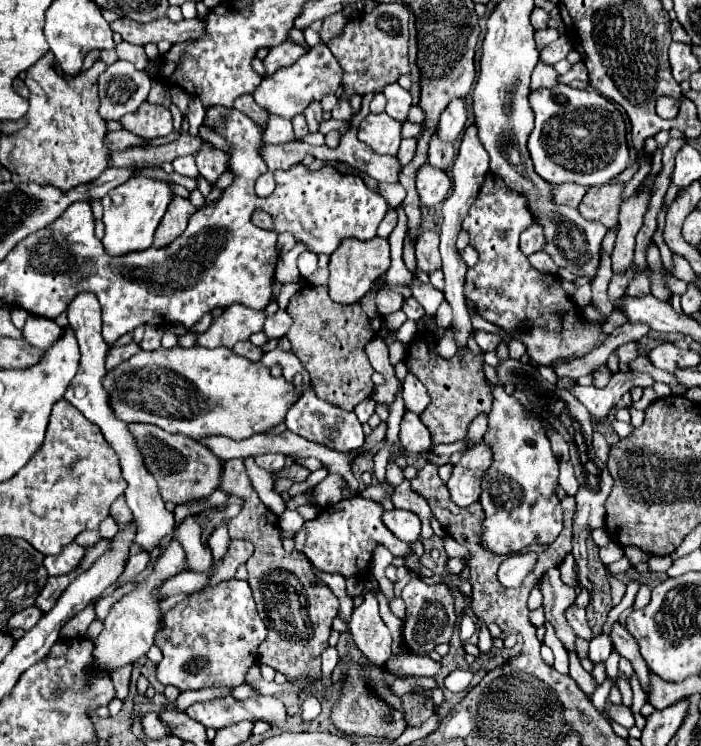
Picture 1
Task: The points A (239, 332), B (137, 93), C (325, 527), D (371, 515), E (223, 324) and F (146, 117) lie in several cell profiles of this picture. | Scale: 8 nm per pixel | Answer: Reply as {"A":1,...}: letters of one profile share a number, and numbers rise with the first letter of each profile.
{"A":1,"B":2,"C":3,"D":3,"E":1,"F":4}

